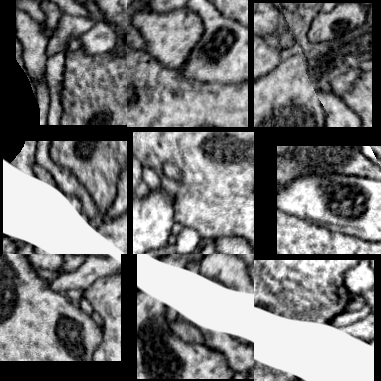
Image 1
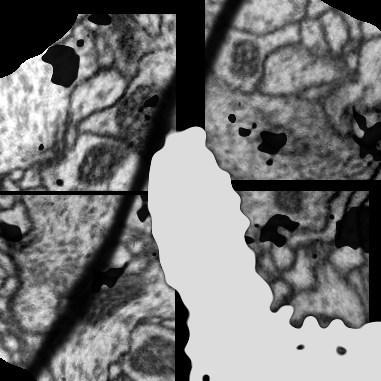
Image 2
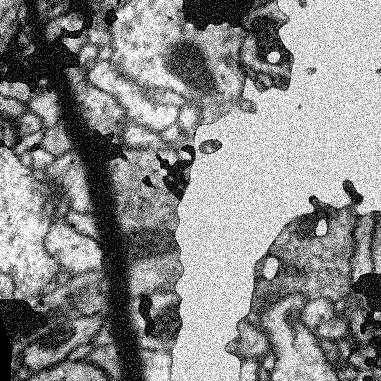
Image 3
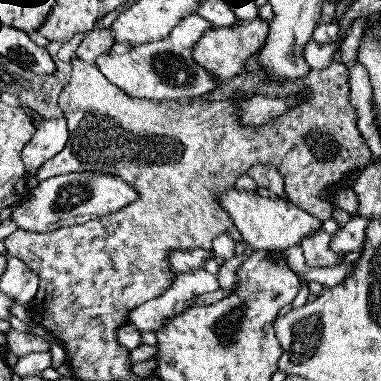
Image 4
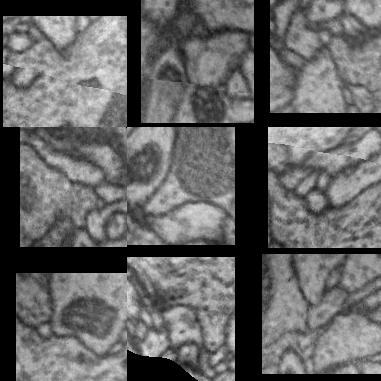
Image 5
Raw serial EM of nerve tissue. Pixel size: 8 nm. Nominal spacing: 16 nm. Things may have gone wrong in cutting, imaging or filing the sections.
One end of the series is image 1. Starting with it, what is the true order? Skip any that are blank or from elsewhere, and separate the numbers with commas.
1, 2, 3, 4, 5

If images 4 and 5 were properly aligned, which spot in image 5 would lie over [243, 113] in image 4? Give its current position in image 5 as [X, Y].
[153, 12]

